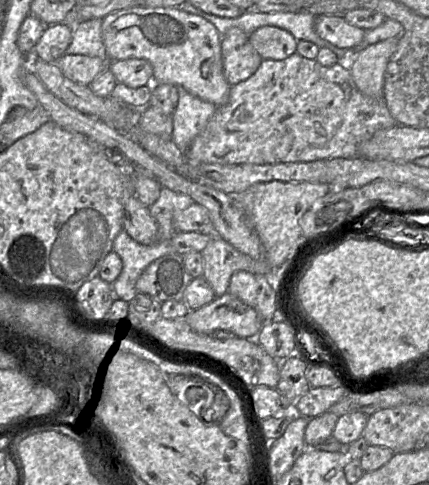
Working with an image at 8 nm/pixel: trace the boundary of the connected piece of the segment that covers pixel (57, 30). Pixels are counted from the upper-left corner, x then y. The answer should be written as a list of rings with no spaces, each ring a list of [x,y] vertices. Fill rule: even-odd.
[[[68,23],[48,25],[33,49],[37,58],[56,63],[69,47],[73,29]]]

